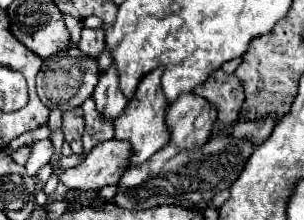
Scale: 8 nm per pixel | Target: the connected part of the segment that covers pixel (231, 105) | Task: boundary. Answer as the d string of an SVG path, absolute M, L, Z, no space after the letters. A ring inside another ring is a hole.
M216 69L202 85L198 85L198 87L194 89L194 93L200 95L200 97L204 97L204 99L208 99L212 105L216 105L216 109L218 109L218 121L220 121L222 125L232 125L232 123L238 119L238 109L242 107L244 91L242 91L240 79L238 79L234 73L228 75L228 73L224 73L222 69Z

